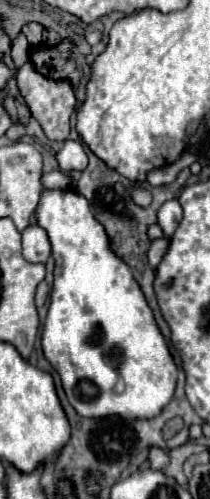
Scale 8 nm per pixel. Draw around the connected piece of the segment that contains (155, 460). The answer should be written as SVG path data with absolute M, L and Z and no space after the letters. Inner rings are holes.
M152 447L148 451L148 461L150 461L150 469L158 471L158 469L162 469L168 463L168 453L162 451L162 449L158 449L158 447Z

